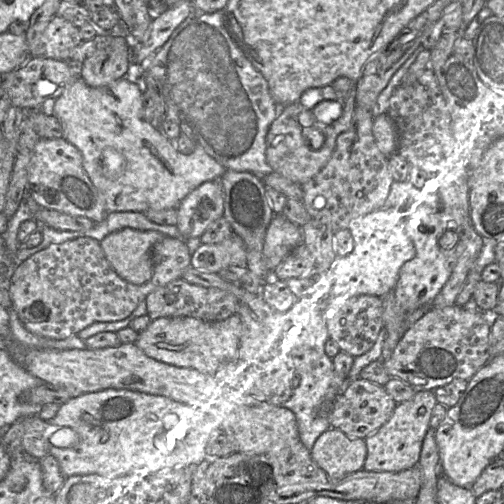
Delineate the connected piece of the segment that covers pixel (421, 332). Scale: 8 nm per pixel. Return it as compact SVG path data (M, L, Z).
M431 302L427 305L427 311L402 333L383 365L390 377L401 379L416 391L434 390L454 379L469 380L489 361L489 332L495 317L493 309L482 311L477 307L476 311L469 311L456 304L434 307Z

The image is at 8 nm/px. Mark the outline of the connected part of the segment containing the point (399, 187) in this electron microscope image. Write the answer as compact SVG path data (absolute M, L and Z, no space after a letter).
M394 181L389 196L380 210L405 208L410 205L425 204L440 209L440 198L437 193L425 193L409 182Z

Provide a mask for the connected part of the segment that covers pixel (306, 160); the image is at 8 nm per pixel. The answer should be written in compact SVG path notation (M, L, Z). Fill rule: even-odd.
M356 85L349 92L348 98L345 100L344 105L342 105L343 114L334 115L333 109L333 120L335 122L328 123L328 126L323 128L320 132L319 130L312 127L303 127L299 122L299 117L303 112L307 112L300 102L288 105L280 109L280 113L277 119L272 123L269 133L267 135L267 149L266 149L266 161L272 170L278 175L288 179L292 183L297 185L302 185L303 183L313 179L328 163L333 155L336 148L336 141L340 134L347 132L351 127L355 127L355 112L356 112ZM323 134L325 139L322 146L318 149L313 149L310 146L310 140L313 135Z

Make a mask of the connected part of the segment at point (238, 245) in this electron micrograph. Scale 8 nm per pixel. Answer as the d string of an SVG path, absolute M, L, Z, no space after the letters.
M235 233L219 244L198 244L191 255L191 267L199 271L218 274L230 266L247 267L244 242Z

